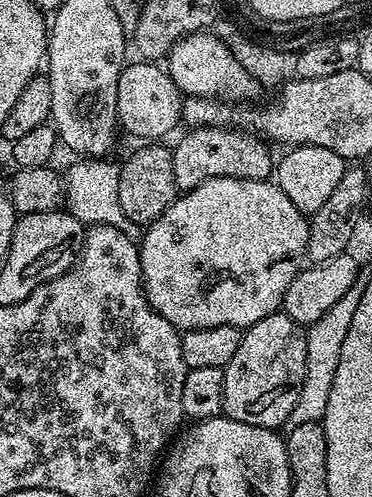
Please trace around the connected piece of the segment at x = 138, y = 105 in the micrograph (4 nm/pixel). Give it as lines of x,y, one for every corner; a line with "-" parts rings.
149,60
130,61
118,78
117,120
137,140
161,140
178,125
182,125
181,104
183,95
169,75
168,69
159,67

